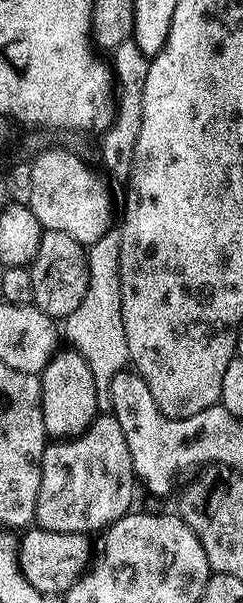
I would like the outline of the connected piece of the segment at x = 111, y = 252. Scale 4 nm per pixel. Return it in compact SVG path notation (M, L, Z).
M110 236L103 237L95 245L90 246L89 259L89 291L85 291L85 299L81 299L81 307L73 311L65 319L67 337L71 340L70 348L83 356L87 369L93 375L97 410L100 414L111 413L111 384L113 375L124 372L128 368L127 340L125 339L125 323L121 319L121 283L119 282L119 242Z

